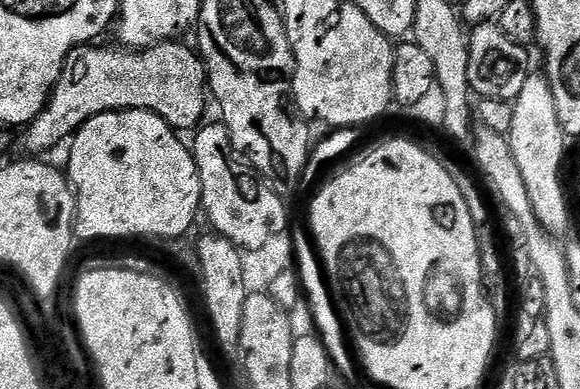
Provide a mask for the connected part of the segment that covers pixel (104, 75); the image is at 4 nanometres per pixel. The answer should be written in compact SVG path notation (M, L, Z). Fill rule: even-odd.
M186 42L157 44L151 48L119 50L83 46L73 48L62 67L60 78L46 109L25 129L27 153L50 152L58 143L69 141L85 120L105 112L144 110L156 114L177 129L197 129L208 104L206 65Z

